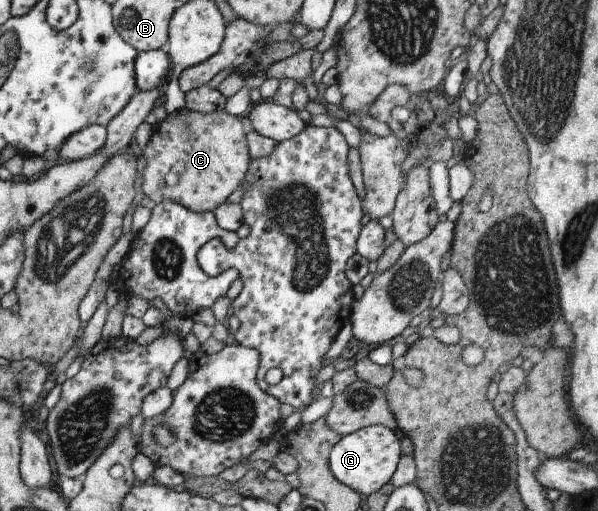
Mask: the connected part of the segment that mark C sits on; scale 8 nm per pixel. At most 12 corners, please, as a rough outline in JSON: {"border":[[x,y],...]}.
{"border":[[184,109],[154,126],[150,205],[213,212],[249,164],[242,118]]}

